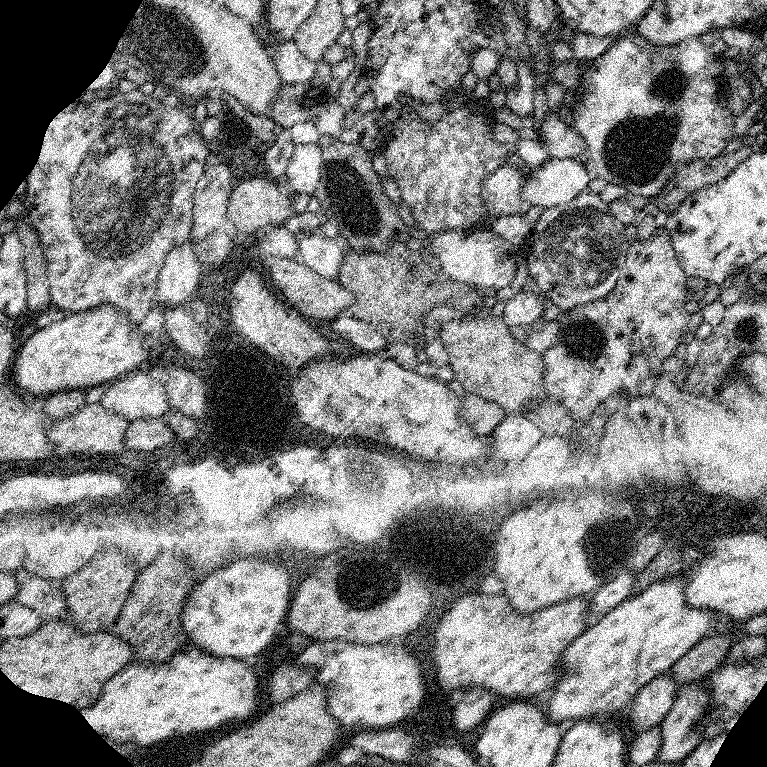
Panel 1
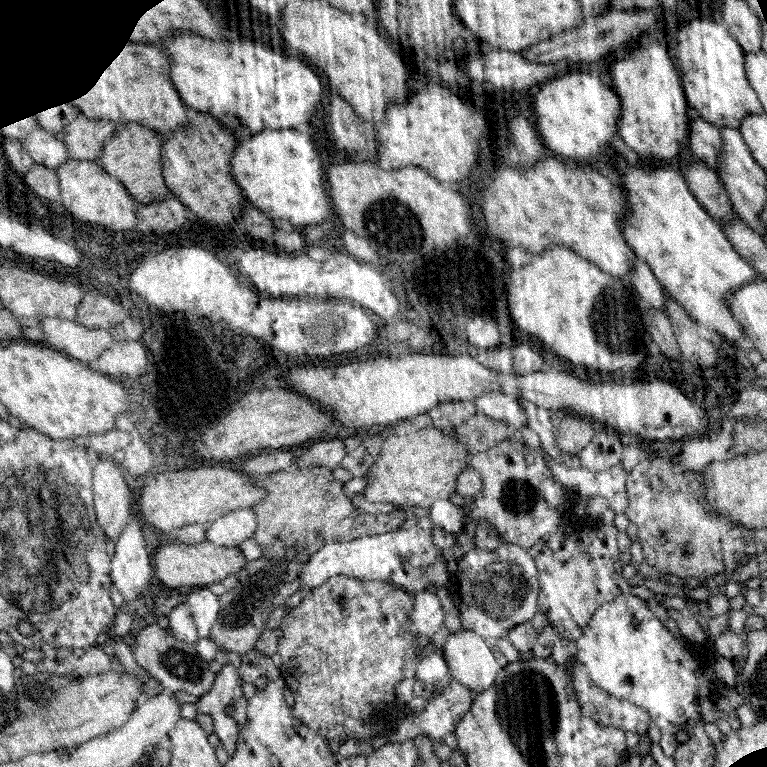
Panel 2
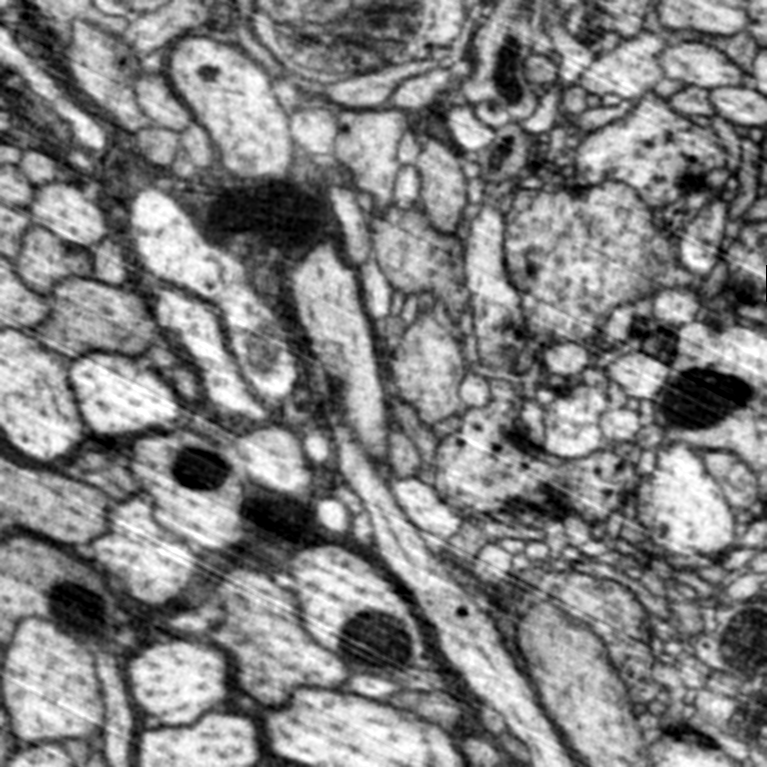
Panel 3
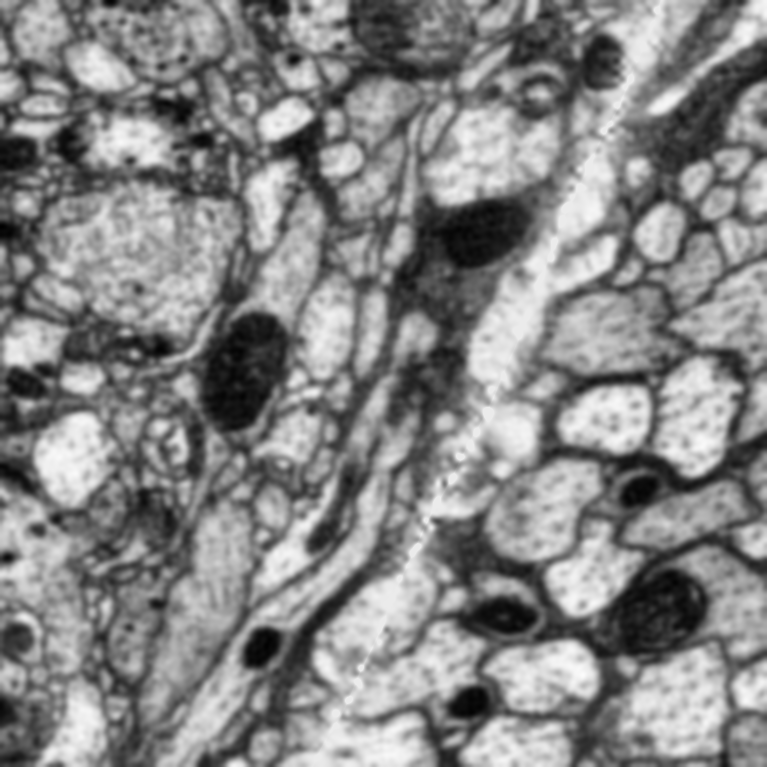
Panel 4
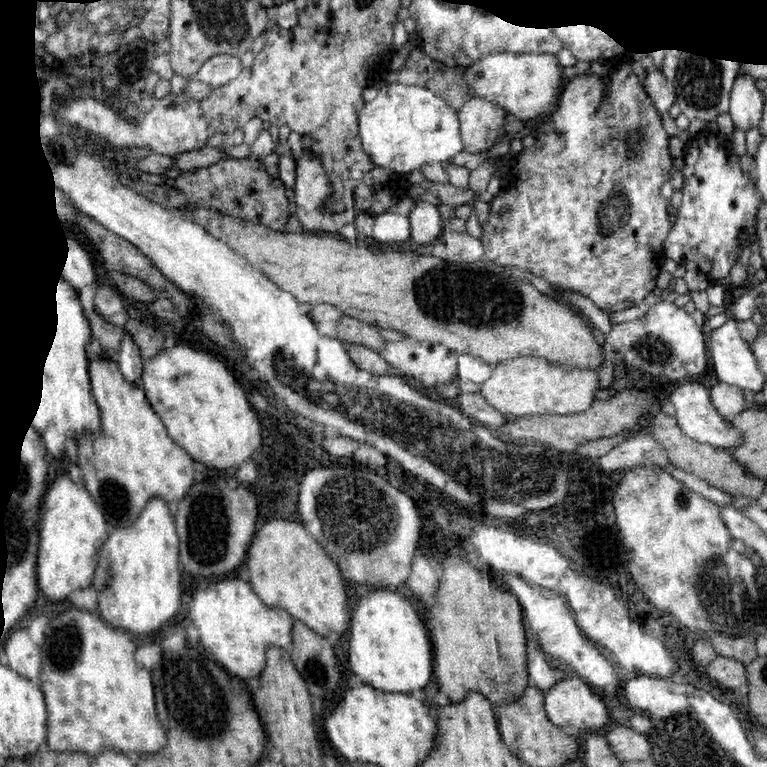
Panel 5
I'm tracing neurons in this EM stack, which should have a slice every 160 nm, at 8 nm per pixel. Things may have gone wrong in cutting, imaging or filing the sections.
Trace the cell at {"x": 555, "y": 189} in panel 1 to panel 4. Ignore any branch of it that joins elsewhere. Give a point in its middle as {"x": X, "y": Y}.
{"x": 81, "y": 378}

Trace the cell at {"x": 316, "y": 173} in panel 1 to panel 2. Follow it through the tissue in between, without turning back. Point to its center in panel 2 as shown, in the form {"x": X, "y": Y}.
{"x": 202, "y": 604}

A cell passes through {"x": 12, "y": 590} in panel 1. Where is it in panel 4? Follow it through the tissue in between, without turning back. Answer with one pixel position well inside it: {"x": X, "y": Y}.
{"x": 721, "y": 201}

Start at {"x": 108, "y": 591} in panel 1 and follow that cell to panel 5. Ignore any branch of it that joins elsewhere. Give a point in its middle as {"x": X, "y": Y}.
{"x": 531, "y": 738}

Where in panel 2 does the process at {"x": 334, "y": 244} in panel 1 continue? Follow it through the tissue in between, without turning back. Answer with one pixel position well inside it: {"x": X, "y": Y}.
{"x": 231, "y": 529}

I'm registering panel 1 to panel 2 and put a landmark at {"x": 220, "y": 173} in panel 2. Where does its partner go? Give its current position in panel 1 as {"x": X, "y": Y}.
{"x": 196, "y": 592}

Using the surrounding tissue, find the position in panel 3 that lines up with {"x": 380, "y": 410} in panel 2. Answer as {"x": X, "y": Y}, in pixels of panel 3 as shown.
{"x": 355, "y": 383}

